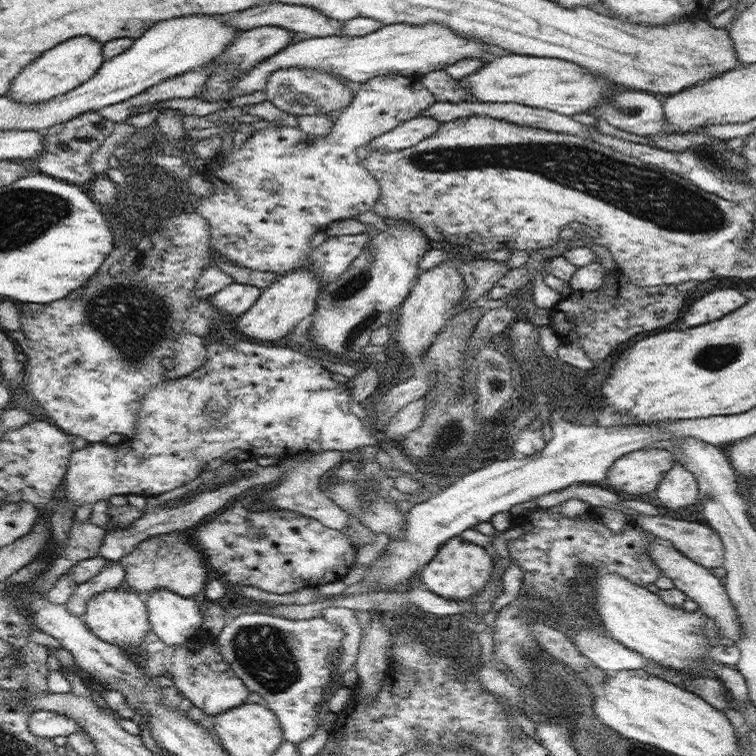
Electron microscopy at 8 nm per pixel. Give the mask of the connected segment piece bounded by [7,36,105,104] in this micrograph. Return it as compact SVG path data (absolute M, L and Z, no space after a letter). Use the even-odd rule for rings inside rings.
M76 36L57 44L26 65L24 70L12 79L10 92L7 95L22 104L42 104L78 88L83 82L90 80L102 67L105 61L102 56L102 45L88 36Z

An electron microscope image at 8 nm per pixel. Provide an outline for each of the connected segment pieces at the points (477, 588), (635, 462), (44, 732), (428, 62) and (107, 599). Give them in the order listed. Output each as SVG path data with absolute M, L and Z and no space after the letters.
M460 536L447 540L436 556L421 568L421 582L434 594L448 600L472 600L478 596L493 574L493 558L489 551L477 544L465 541Z
M638 450L620 456L608 468L607 484L630 494L648 494L656 490L666 472L677 463L669 450Z
M37 710L28 717L30 732L39 738L52 739L55 736L68 736L82 730L78 722L72 718L52 712L50 710Z
M428 22L419 26L404 23L384 25L376 32L365 36L310 37L288 44L274 56L259 61L248 72L242 72L240 78L232 84L232 90L226 94L225 100L231 101L239 95L266 90L268 76L280 68L294 66L316 69L318 72L340 75L356 85L382 75L422 77L433 70L446 70L446 67L464 59L482 58L482 62L486 64L490 62L490 55L490 45L473 38L463 38L446 24L438 22Z
M124 587L106 590L92 596L85 611L84 621L94 636L116 646L133 646L137 649L142 644L144 636L151 630L145 598Z

